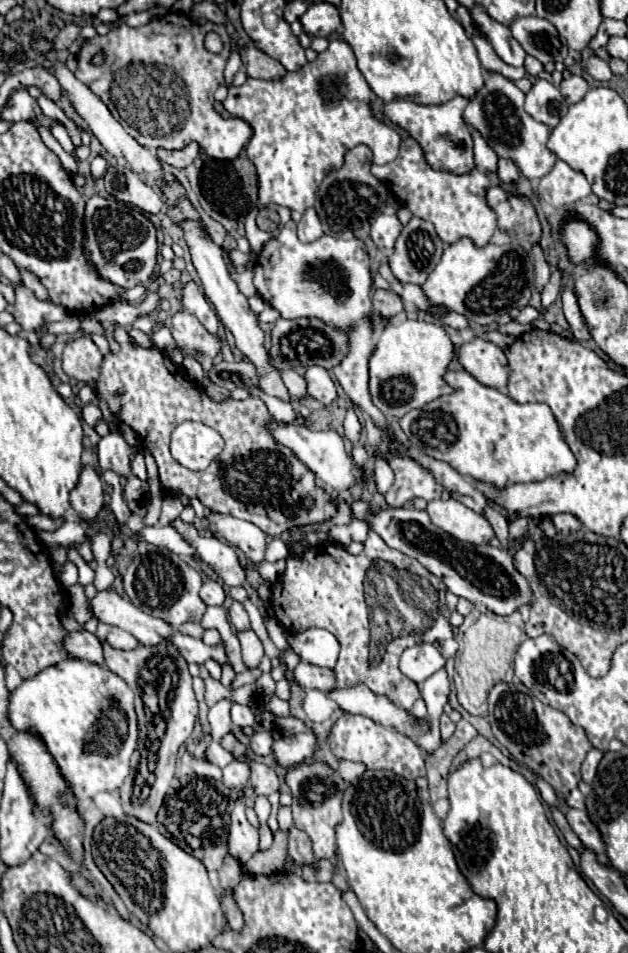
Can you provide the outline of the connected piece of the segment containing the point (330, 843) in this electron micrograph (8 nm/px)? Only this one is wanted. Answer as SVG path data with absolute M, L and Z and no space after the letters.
M307 762L301 766L289 768L285 782L293 794L293 804L291 804L293 822L299 830L303 830L309 836L313 844L315 862L311 864L311 868L317 874L319 860L331 858L335 850L335 826L341 822L341 794L345 790L345 782L339 778L335 770L331 770L325 764L317 764L317 762Z

